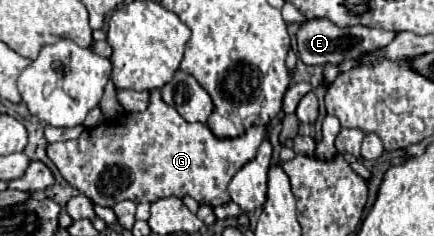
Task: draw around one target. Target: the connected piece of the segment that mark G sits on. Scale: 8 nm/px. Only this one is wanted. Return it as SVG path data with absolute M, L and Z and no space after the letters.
M152 90L146 112L86 128L76 140L48 144L46 154L68 184L100 206L114 206L120 200L156 202L164 196L192 196L200 204L220 206L230 202L228 184L256 156L264 132L264 126L250 128L234 140L218 140L206 124L186 122L162 100L160 90Z

